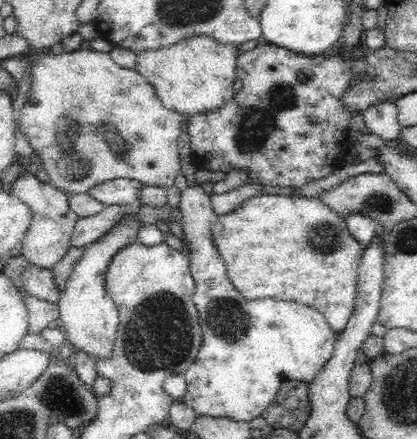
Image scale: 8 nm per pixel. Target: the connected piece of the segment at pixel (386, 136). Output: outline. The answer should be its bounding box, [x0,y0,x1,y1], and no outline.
[363,100,401,141]

